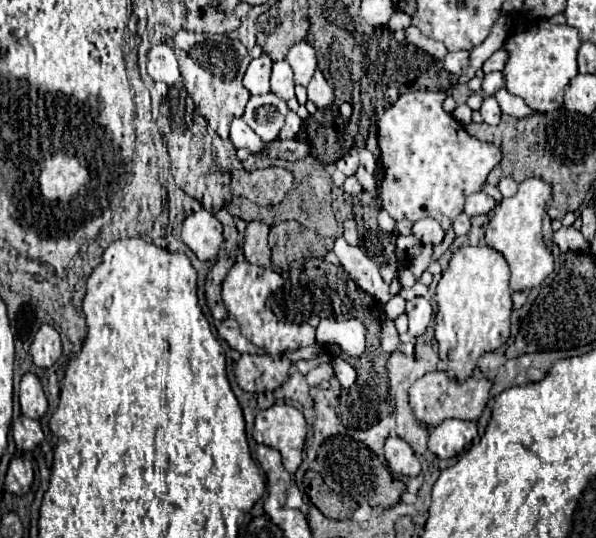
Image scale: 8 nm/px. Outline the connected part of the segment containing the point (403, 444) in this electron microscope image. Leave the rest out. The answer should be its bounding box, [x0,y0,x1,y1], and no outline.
[385,435,421,477]

